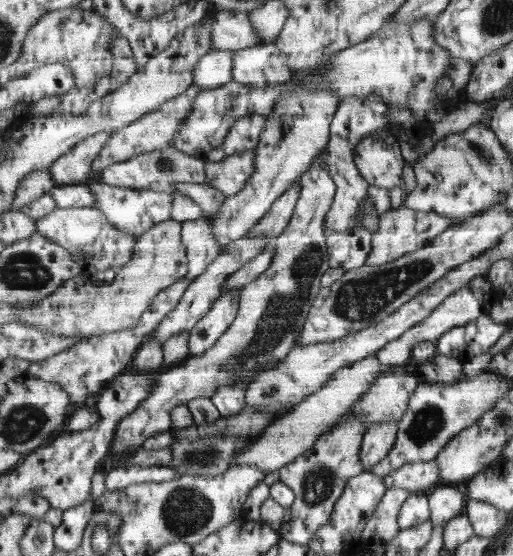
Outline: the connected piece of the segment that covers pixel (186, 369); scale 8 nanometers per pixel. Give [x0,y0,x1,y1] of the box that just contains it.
[110,158,336,460]

